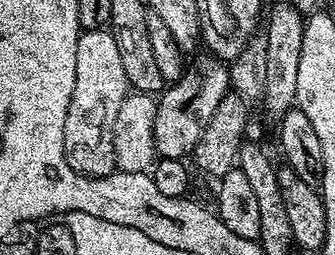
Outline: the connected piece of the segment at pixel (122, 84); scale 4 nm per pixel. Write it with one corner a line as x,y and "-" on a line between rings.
83,31
75,58
75,86
63,123
63,150
71,168
82,176
96,179
115,171
113,150
114,122
130,85
122,65
122,56
111,31

